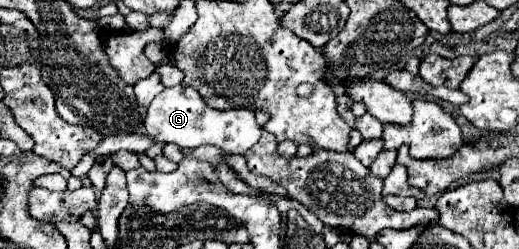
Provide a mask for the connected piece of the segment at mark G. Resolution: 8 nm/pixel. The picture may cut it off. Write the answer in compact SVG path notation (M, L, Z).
M178 84L164 88L154 102L148 106L144 118L144 128L154 142L172 142L182 148L198 148L204 144L214 144L230 154L244 155L262 136L262 126L258 126L254 112L248 108L216 110L210 108L204 98L190 86Z

